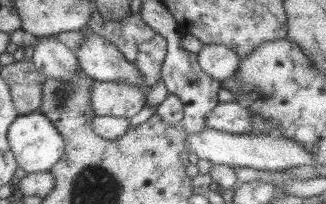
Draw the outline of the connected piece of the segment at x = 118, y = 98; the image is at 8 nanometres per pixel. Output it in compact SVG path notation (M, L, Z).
M94 81L89 93L90 103L96 116L131 119L147 105L143 89L136 85L130 85L130 83Z

